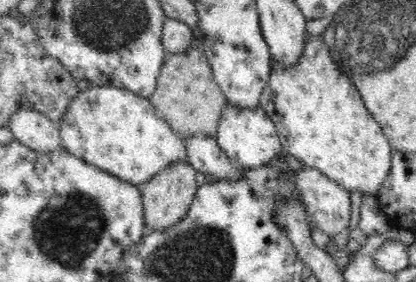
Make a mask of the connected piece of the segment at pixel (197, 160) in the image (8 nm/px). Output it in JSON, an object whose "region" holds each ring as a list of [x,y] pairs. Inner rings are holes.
{"region":[[[216,135],[186,139],[187,161],[200,173],[213,175],[215,180],[242,180],[242,167],[231,160],[219,146]]]}

